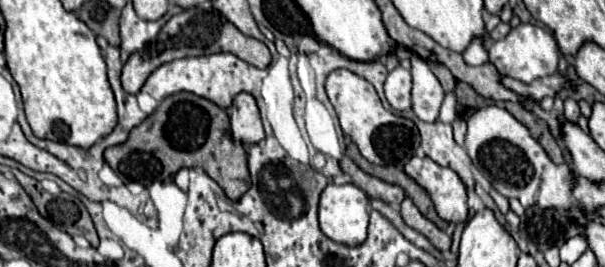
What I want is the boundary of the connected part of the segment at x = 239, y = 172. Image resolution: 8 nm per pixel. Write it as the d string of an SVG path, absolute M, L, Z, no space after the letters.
M185 91L169 95L159 103L159 107L163 109L157 115L153 113L141 125L131 129L125 143L105 149L105 163L121 177L125 185L135 181L145 187L153 181L167 179L183 167L203 167L229 199L239 201L249 189L251 179L243 145L235 145L233 137L229 135L229 117L225 109L217 107L209 99Z

